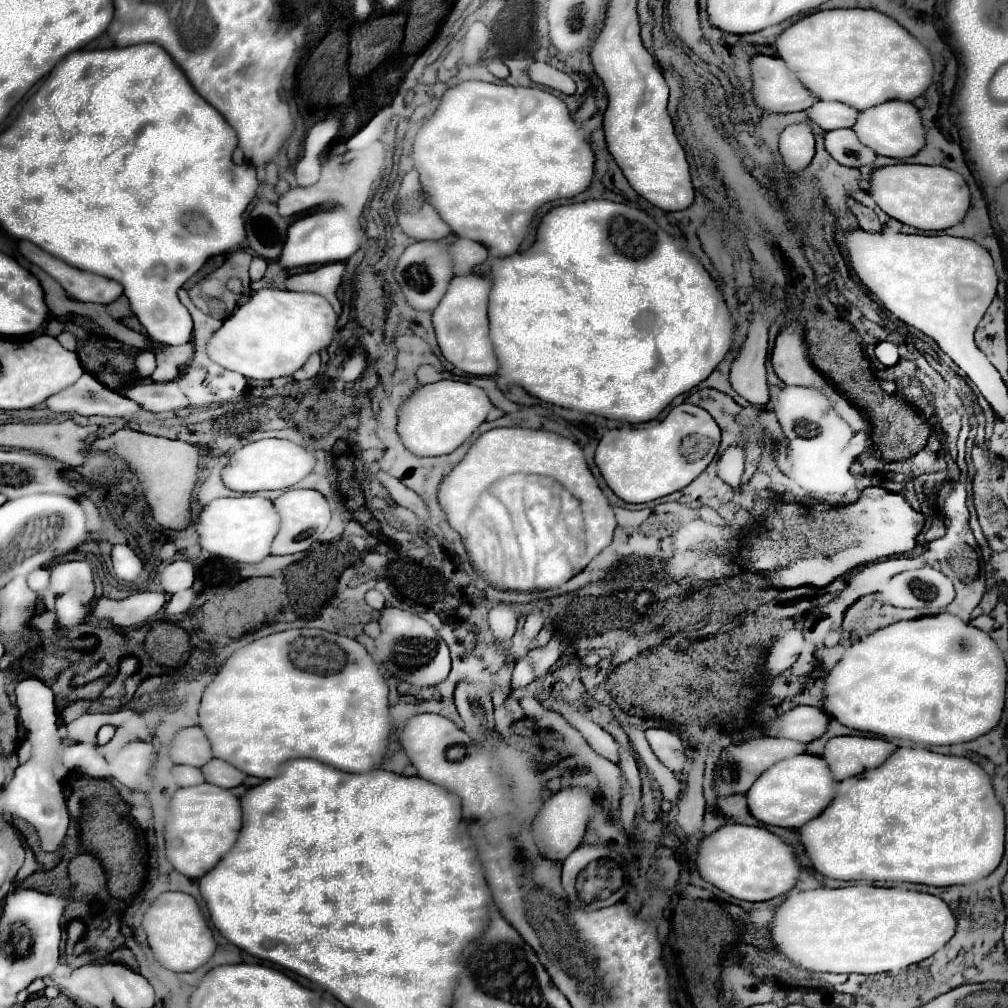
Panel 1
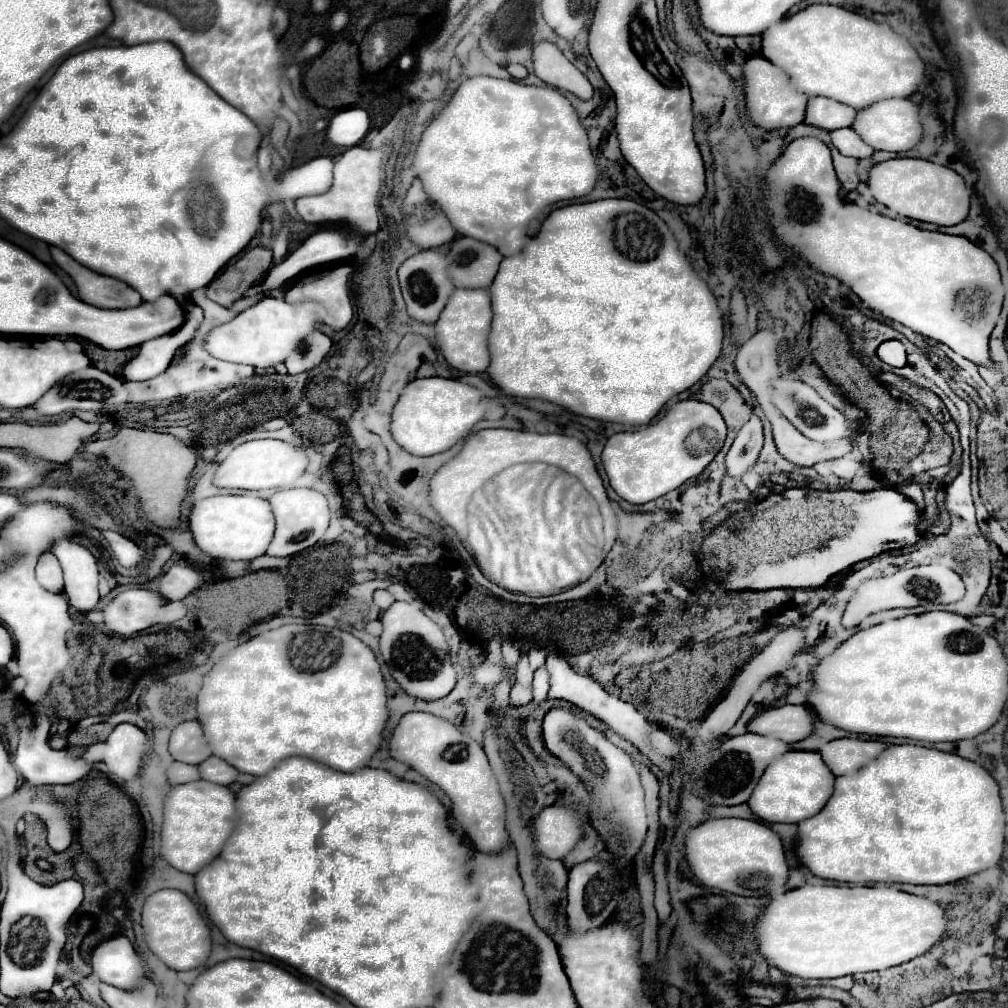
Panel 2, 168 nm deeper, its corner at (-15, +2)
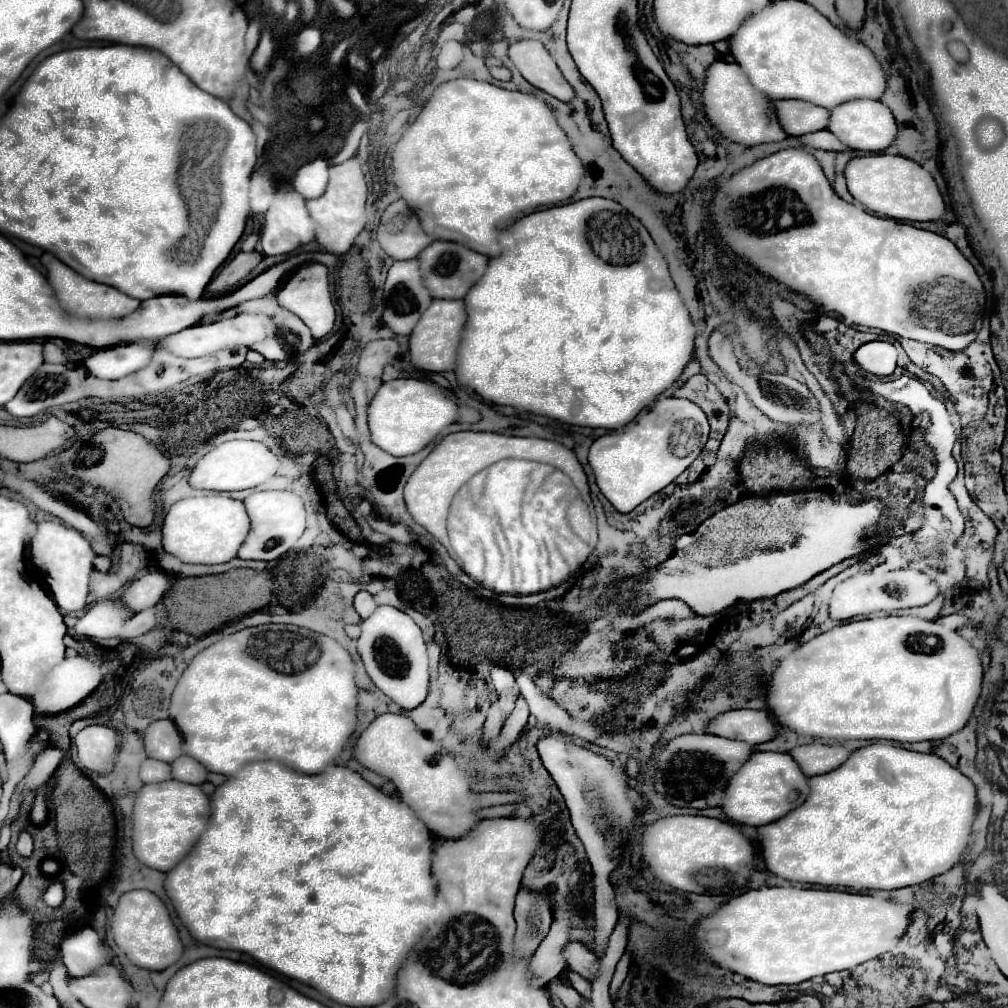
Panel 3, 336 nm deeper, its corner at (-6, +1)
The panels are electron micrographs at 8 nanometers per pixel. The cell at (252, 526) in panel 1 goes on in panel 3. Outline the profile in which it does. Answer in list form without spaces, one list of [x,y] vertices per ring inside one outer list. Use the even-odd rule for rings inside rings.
[[[202,495],[176,501],[162,525],[162,549],[182,563],[226,563],[236,557],[242,541],[250,531],[250,517],[242,501],[222,495]]]

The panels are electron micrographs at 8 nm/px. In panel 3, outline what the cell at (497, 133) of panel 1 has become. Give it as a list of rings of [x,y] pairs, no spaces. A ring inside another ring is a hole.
[[[454,79],[454,81],[446,81],[446,83],[438,85],[432,91],[430,99],[424,103],[424,107],[418,113],[418,117],[414,119],[414,123],[406,127],[404,135],[400,137],[400,141],[396,143],[396,149],[392,153],[392,173],[394,173],[394,183],[396,183],[396,189],[398,189],[400,197],[416,213],[416,217],[420,221],[420,227],[426,235],[432,235],[432,239],[446,239],[446,241],[462,243],[462,245],[466,245],[466,247],[470,247],[470,249],[474,249],[482,255],[496,257],[500,253],[500,245],[494,245],[494,225],[500,219],[512,215],[512,211],[526,209],[526,205],[528,207],[554,205],[554,203],[570,199],[574,195],[576,187],[580,185],[580,179],[584,175],[584,165],[576,157],[576,153],[572,151],[572,145],[570,145],[566,133],[556,123],[552,109],[542,99],[536,99],[534,95],[520,93],[520,91],[506,91],[506,89],[500,89],[496,85],[476,81],[476,79]]]

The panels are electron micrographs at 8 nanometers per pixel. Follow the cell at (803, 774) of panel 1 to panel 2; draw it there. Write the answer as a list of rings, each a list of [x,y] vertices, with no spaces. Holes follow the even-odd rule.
[[[791,750],[771,762],[771,766],[767,766],[747,804],[763,822],[797,824],[815,816],[827,804],[833,786],[835,776],[831,774],[831,770],[827,770],[827,764],[823,762],[819,752]]]

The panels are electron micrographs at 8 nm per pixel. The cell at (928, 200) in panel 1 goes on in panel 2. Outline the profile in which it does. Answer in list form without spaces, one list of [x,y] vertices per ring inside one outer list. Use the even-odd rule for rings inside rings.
[[[895,158],[873,166],[867,184],[875,200],[885,204],[889,210],[905,218],[931,222],[937,226],[955,226],[963,222],[969,214],[973,194],[973,190],[965,184],[963,176],[959,176],[955,170],[915,158]]]

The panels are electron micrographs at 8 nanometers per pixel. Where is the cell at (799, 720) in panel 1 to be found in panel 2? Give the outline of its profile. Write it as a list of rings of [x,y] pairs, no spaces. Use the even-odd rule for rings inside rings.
[[[781,706],[757,714],[749,722],[749,732],[783,738],[783,742],[799,742],[813,732],[815,714],[809,706]]]

